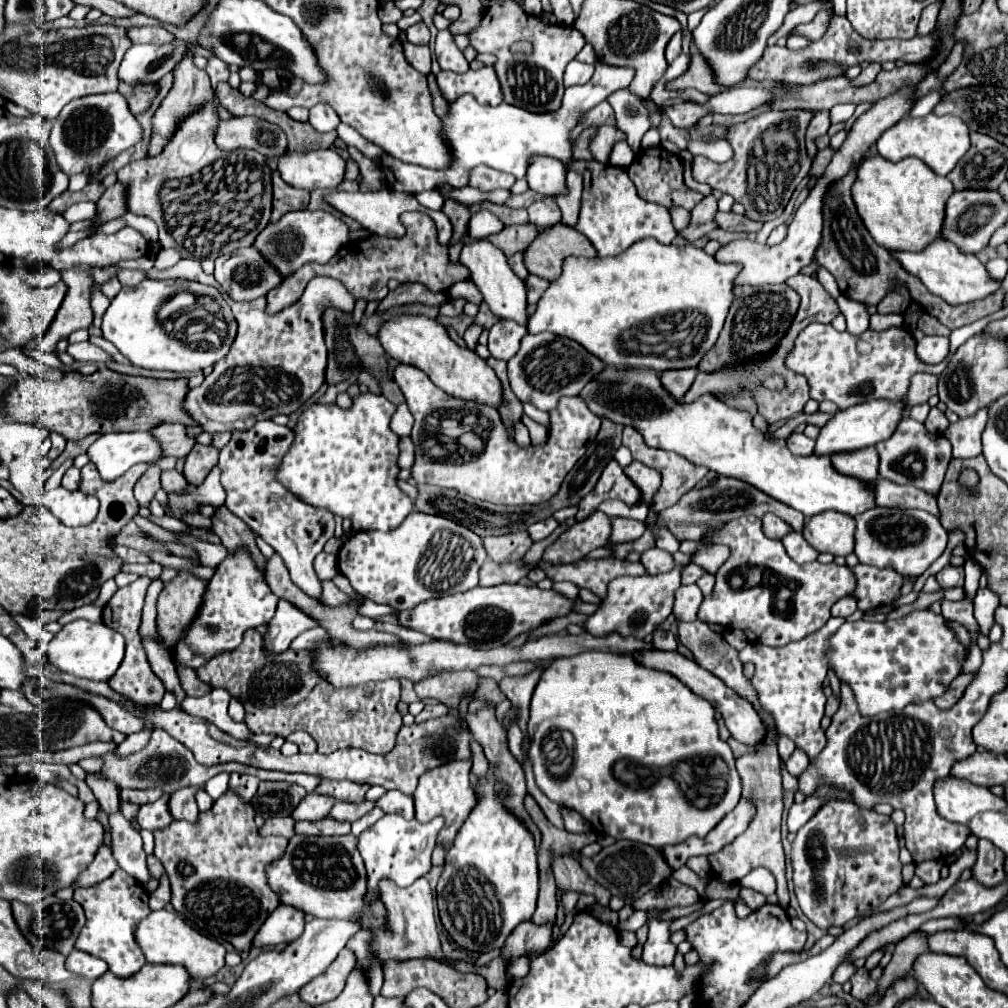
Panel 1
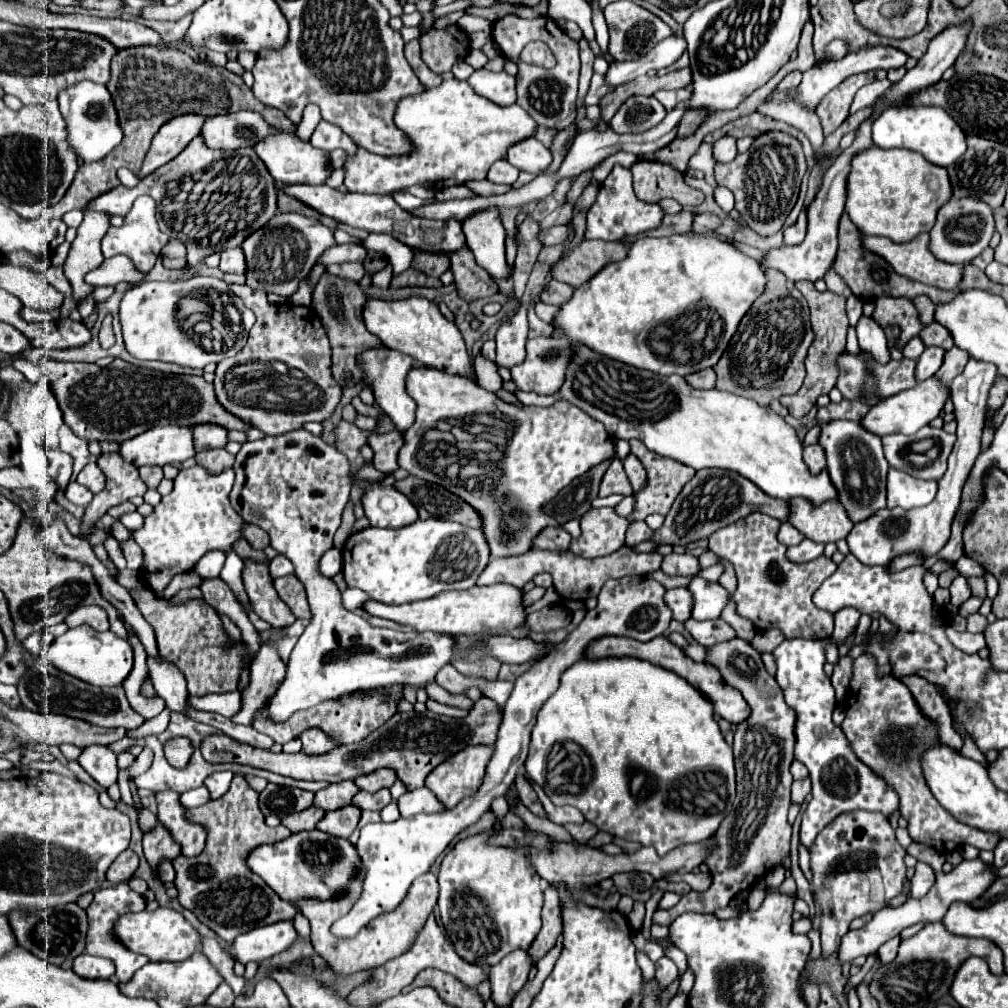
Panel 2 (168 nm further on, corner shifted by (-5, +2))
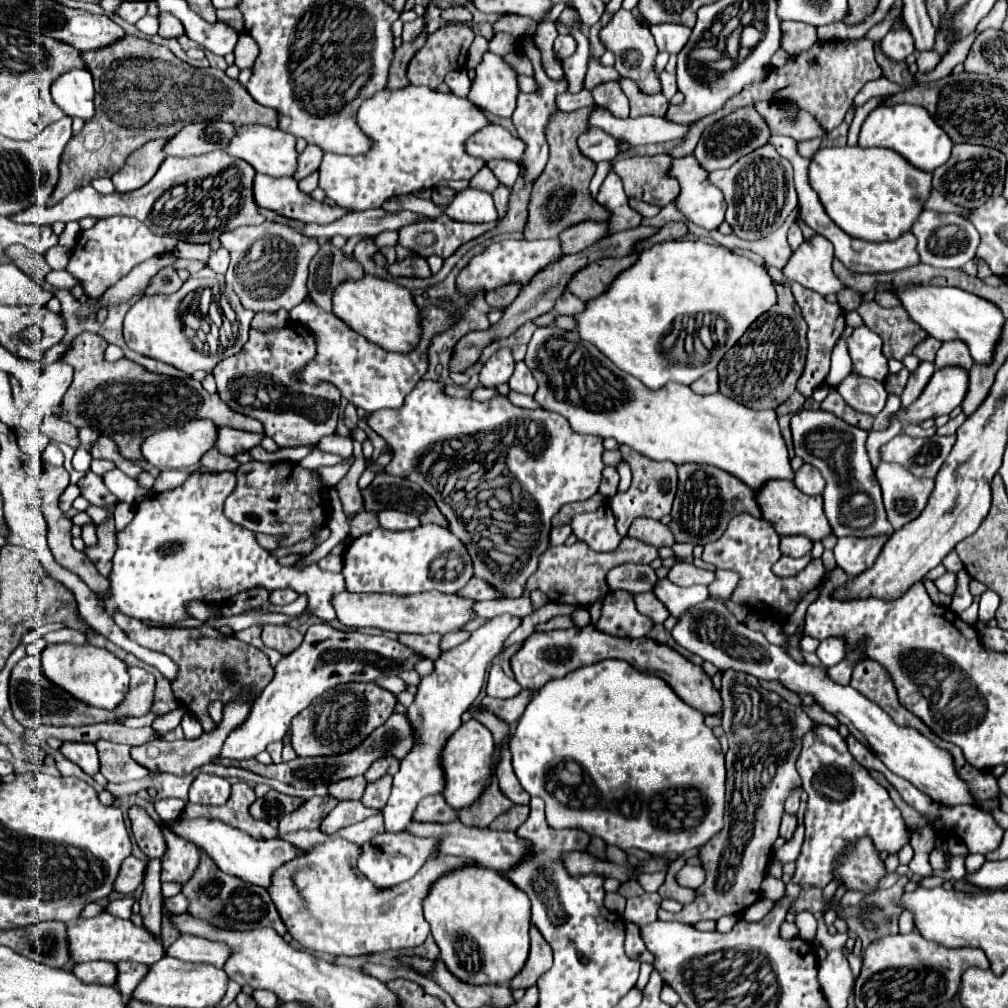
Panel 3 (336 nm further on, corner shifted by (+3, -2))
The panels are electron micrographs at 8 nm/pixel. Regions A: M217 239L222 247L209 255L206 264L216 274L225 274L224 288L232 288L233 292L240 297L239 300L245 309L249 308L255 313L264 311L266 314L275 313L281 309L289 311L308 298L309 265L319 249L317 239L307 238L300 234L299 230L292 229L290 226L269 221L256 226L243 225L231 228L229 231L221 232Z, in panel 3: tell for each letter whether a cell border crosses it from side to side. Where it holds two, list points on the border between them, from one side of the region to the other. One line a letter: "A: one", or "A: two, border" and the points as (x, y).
A: two, border (222, 247), (230, 256), (225, 273)

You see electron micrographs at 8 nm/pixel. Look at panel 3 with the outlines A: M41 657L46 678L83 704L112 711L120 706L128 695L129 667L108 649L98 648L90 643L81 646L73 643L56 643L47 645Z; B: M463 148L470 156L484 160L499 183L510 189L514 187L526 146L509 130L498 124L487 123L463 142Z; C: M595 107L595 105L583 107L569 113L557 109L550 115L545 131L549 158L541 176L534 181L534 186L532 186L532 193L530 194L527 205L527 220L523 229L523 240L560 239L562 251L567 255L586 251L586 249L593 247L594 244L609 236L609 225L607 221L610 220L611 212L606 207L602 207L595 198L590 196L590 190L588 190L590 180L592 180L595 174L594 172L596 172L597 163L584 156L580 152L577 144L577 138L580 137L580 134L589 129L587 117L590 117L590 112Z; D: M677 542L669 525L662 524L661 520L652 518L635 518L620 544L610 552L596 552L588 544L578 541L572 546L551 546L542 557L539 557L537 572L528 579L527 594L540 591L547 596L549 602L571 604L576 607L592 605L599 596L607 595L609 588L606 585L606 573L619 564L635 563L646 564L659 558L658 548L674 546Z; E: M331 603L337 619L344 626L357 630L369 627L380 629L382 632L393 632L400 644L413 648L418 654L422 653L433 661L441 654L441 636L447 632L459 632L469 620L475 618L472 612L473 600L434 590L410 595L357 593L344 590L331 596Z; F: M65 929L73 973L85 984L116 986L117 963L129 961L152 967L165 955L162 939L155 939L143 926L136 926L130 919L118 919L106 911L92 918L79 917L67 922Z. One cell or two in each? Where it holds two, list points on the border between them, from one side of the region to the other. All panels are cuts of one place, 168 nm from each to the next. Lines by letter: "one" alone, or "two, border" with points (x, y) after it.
A: one
B: two, border (486, 163), (494, 158), (514, 159), (520, 163)
C: two, border (606, 222), (603, 220), (586, 219), (568, 227), (558, 236), (559, 238)
D: two, border (627, 535), (641, 539), (657, 548)
E: two, border (396, 634), (403, 632), (437, 632), (441, 635)
F: two, border (74, 965), (81, 961), (90, 960), (104, 960), (116, 965)

